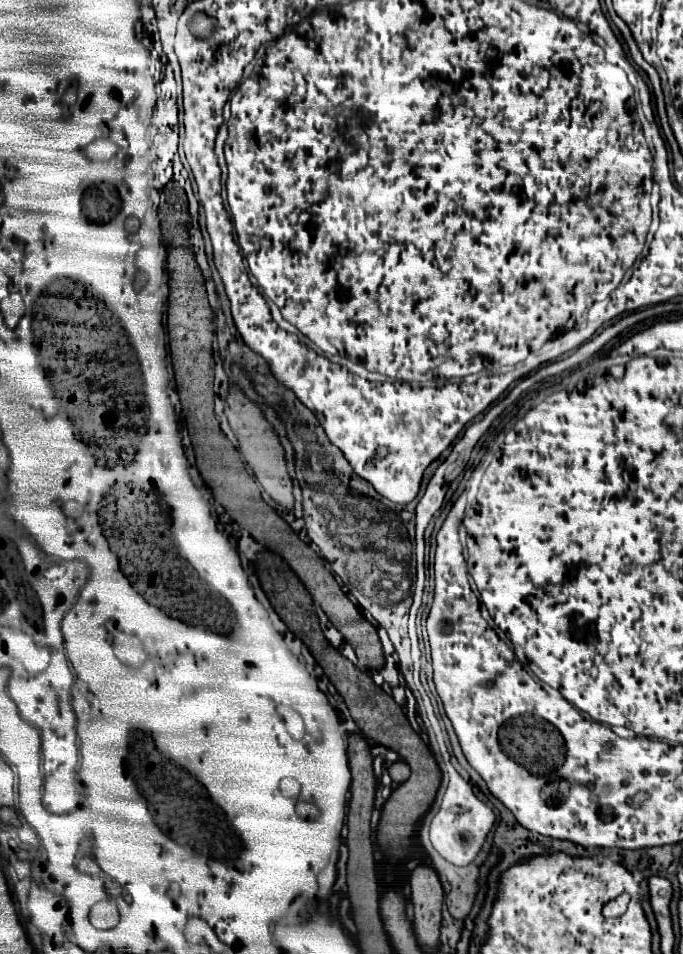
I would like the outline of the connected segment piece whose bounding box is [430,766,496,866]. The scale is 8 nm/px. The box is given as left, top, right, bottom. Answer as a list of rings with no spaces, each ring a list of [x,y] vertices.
[[[452,766],[448,768],[448,774],[450,774],[450,784],[446,788],[438,814],[432,818],[430,840],[432,840],[432,846],[440,852],[440,856],[444,856],[448,862],[456,866],[466,866],[474,860],[474,856],[482,848],[484,838],[490,832],[496,816],[482,800],[478,800],[470,782],[466,782]]]

